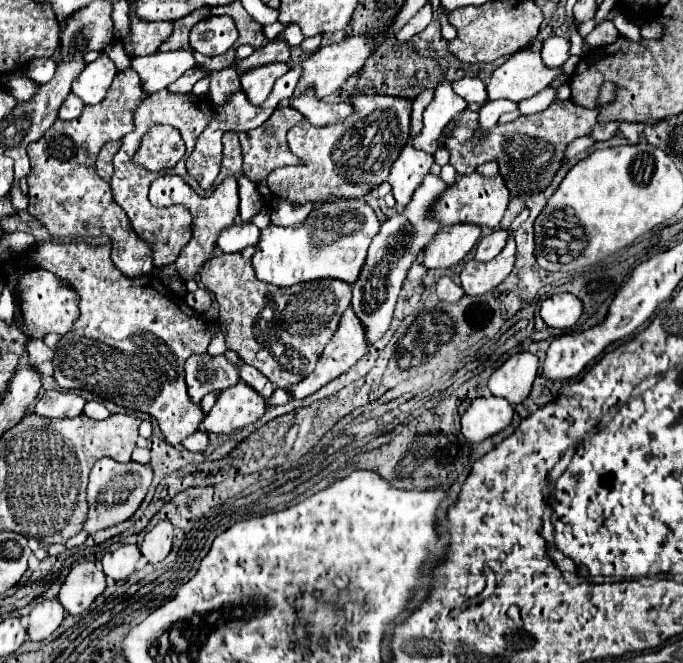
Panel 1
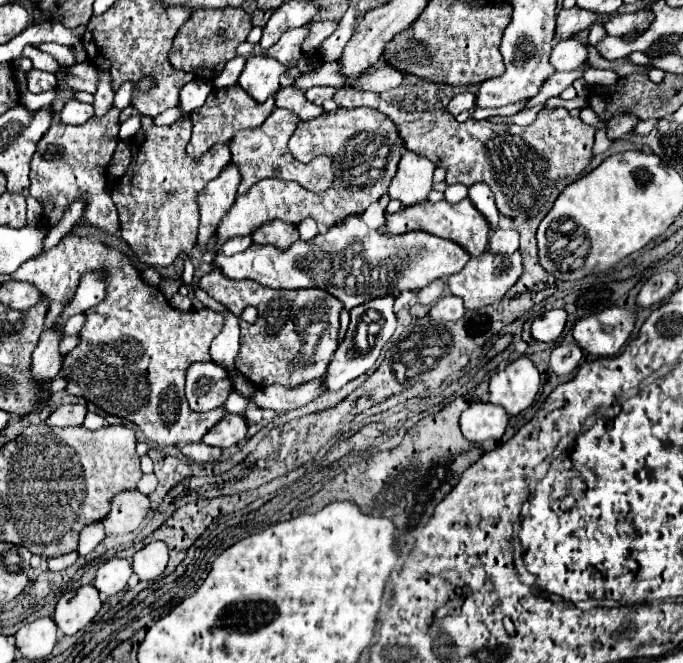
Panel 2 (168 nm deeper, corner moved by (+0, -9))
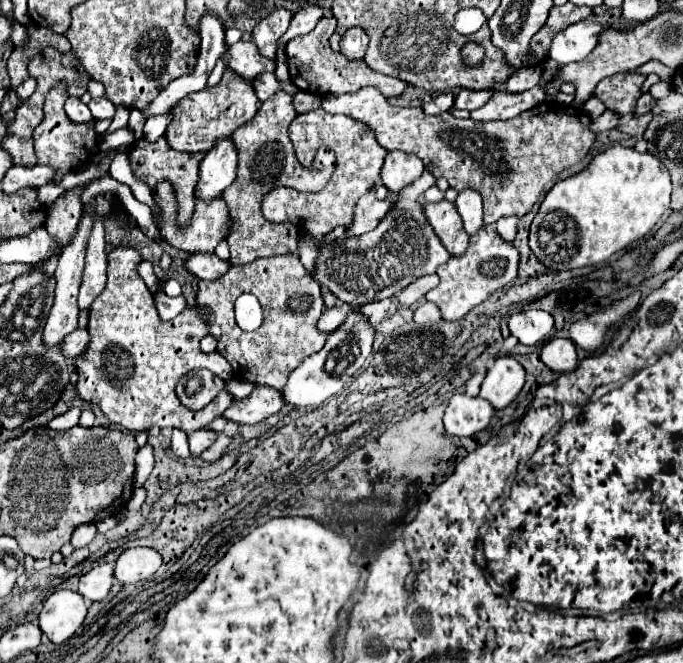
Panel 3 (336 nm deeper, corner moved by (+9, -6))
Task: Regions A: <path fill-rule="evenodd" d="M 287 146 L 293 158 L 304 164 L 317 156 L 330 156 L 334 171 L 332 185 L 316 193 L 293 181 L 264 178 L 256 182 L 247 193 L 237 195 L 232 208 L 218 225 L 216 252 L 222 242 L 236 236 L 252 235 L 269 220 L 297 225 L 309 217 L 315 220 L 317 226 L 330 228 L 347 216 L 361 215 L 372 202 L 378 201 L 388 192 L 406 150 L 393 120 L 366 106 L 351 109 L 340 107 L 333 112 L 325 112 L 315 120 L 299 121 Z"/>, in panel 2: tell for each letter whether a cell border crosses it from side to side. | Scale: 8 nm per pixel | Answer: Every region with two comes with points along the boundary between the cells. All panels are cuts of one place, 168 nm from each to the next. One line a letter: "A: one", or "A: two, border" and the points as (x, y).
A: one

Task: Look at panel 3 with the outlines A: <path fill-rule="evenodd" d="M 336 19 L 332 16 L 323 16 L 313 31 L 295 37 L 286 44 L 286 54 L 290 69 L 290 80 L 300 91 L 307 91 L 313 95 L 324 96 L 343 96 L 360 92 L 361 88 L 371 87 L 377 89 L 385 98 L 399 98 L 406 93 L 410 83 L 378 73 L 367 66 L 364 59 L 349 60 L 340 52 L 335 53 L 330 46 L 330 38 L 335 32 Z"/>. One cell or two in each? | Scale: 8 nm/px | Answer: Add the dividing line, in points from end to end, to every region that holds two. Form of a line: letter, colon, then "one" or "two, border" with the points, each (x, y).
A: one

